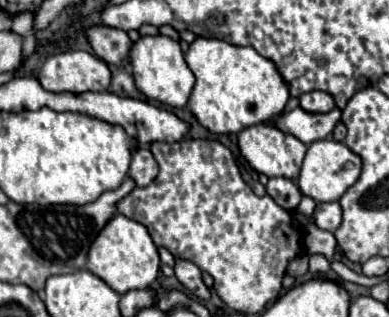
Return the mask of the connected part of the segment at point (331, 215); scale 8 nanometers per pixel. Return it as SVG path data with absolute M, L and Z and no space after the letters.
M337 201L317 205L317 211L315 211L317 227L333 233L341 225L341 221L343 221L343 211L341 211L341 205Z

